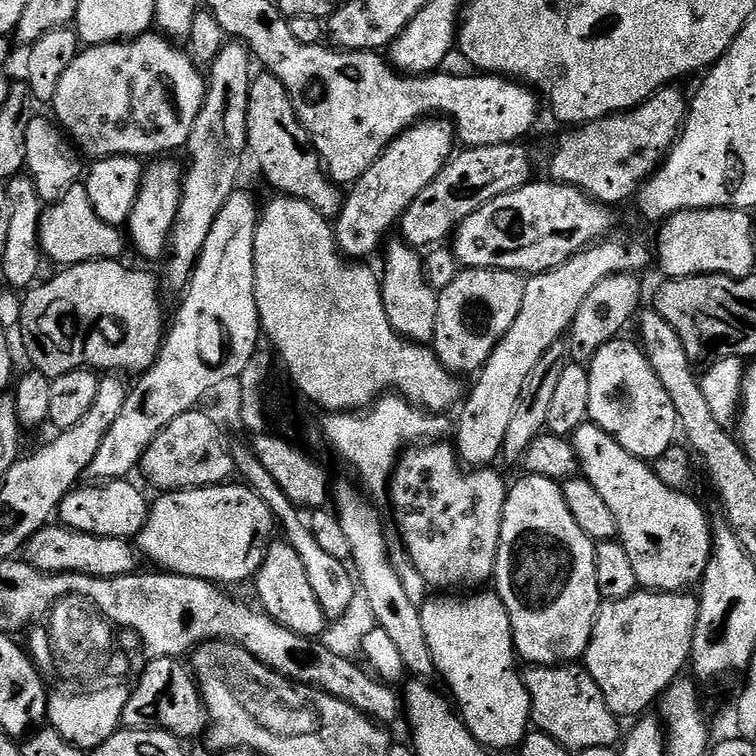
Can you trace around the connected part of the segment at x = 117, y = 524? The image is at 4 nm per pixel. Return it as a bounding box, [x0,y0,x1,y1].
[59,478,150,541]

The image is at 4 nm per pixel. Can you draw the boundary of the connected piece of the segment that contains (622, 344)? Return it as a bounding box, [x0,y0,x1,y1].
[587,339,677,462]

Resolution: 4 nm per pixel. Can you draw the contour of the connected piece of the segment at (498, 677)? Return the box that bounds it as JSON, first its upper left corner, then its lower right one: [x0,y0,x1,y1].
[419,590,532,750]

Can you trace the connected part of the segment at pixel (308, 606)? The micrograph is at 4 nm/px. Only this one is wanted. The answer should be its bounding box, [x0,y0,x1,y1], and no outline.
[254,542,330,638]

